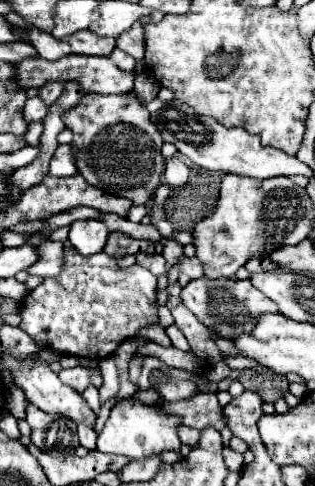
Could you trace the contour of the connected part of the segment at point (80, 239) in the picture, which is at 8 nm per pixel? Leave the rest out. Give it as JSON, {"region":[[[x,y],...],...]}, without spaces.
{"region":[[[77,220],[69,226],[69,242],[83,256],[101,252],[107,234],[109,230],[105,228],[105,224],[101,224],[101,220]]]}

